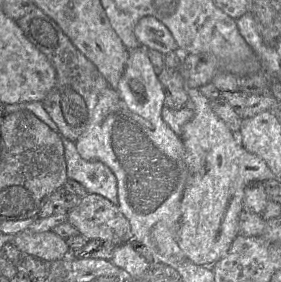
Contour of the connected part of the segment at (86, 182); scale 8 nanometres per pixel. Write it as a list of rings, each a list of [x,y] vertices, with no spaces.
[[[62,136],[67,165],[67,177],[81,183],[88,193],[96,193],[118,205],[117,181],[103,162],[85,160],[77,151],[75,142]]]

